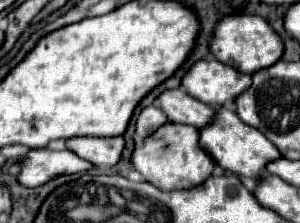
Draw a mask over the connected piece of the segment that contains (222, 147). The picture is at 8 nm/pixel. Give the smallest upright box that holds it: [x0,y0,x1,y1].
[201,108,281,182]

